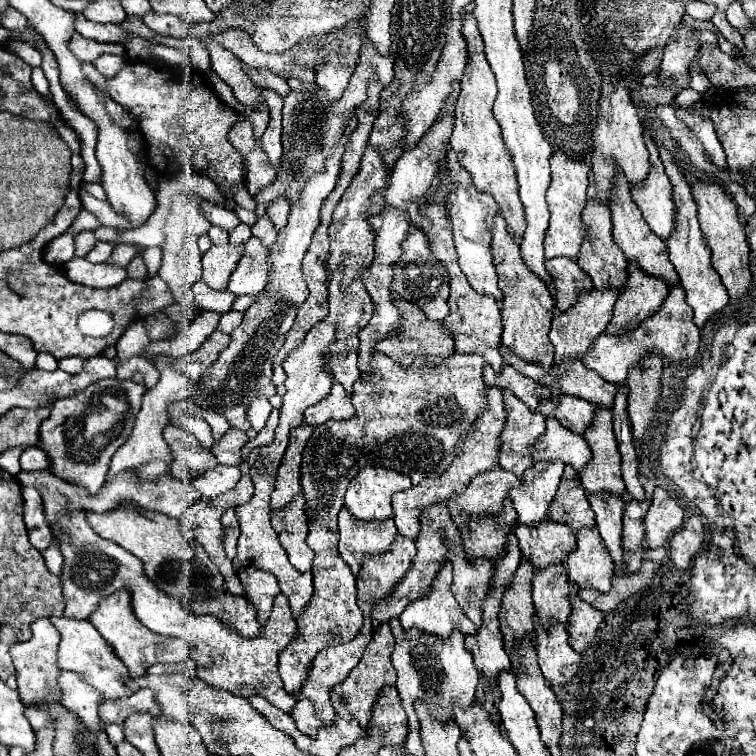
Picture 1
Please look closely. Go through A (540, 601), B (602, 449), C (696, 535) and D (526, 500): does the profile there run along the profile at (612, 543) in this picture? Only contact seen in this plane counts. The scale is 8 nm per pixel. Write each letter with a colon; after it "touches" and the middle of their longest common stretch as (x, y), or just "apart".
A: apart
B: touches (608, 494)
C: apart
D: apart

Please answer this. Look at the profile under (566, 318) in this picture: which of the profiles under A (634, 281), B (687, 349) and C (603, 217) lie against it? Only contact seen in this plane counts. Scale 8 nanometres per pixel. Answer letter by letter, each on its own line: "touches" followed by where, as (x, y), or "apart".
A: touches (612, 312)
B: touches (591, 345)
C: touches (606, 286)

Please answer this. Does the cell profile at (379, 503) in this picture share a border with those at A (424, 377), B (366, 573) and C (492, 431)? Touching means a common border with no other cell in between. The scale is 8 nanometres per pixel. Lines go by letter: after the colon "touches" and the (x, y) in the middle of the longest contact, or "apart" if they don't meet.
A: touches (376, 466)
B: apart
C: touches (391, 498)

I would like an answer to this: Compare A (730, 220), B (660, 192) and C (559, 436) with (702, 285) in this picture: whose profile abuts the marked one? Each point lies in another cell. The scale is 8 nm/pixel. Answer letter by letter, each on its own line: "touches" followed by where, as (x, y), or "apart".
A: touches (707, 244)
B: touches (671, 189)
C: apart

